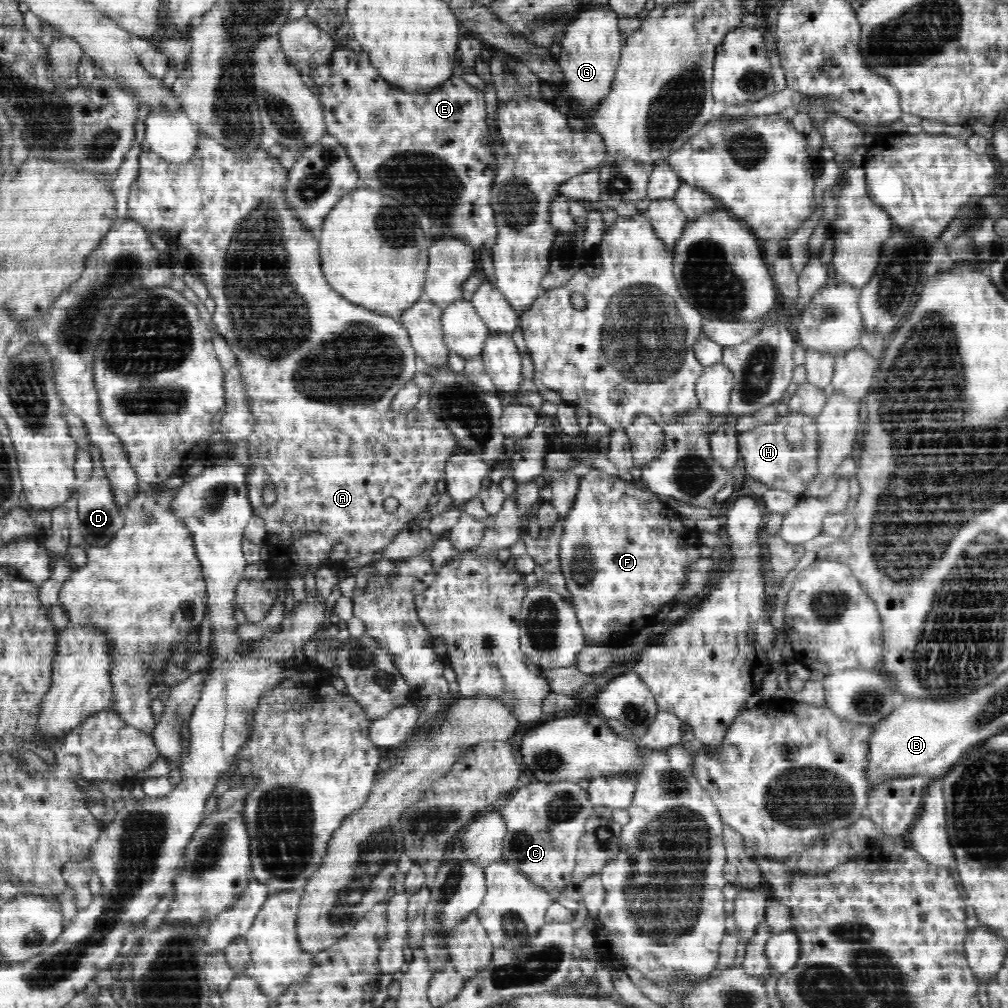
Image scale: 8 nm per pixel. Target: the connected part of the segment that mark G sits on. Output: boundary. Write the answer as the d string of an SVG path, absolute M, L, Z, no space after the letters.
M610 5L586 7L565 30L565 35L561 38L561 55L557 63L562 69L562 79L566 76L566 88L572 94L572 98L582 104L585 108L594 108L600 100L604 100L609 94L615 74L621 58L622 38L620 37L620 28L618 28L618 19Z

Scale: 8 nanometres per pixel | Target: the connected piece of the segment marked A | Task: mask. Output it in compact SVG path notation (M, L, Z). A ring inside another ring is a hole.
M199 134L197 150L188 164L170 164L158 156L155 152L144 151L140 153L139 158L140 171L138 178L130 186L128 197L127 216L133 217L138 224L144 225L146 232L151 234L159 233L168 239L170 245L182 246L186 248L192 256L198 260L198 272L201 274L201 280L204 280L209 295L214 299L216 310L212 316L213 323L216 324L217 332L220 337L224 337L230 350L238 363L238 370L242 373L242 388L246 391L246 404L250 405L250 412L254 415L254 432L248 436L250 442L250 455L254 466L250 472L272 472L272 476L263 477L260 484L260 474L256 476L247 476L246 486L248 498L253 513L265 520L267 538L265 543L268 545L269 558L267 563L270 574L265 580L246 580L236 588L235 606L240 608L245 614L246 623L258 624L274 608L274 604L284 601L287 592L292 589L292 582L300 578L304 582L306 572L322 572L322 568L332 568L334 572L346 572L346 564L350 560L358 560L358 556L374 556L374 552L380 552L385 546L388 546L394 537L402 530L410 528L419 517L428 510L428 500L433 495L436 482L443 480L445 475L445 464L449 458L456 454L460 446L457 437L452 436L448 428L445 428L445 420L434 416L434 414L416 414L414 410L408 414L396 414L388 406L392 404L392 396L413 379L416 374L416 351L412 346L408 331L405 325L397 317L374 314L366 308L358 308L356 304L350 304L346 298L338 296L326 280L324 274L320 272L320 254L318 254L318 242L312 232L302 232L298 228L298 220L294 220L294 212L288 212L286 200L282 200L282 184L286 184L286 170L278 162L278 158L266 154L262 148L254 152L254 156L249 156L250 162L242 162L236 154L231 154L216 139L210 139L210 135ZM265 480L271 480L275 488L276 501L268 506L264 503L263 486ZM386 498L396 498L399 506L395 513L390 513L384 508ZM336 542L342 542L348 547L346 560L330 560L329 552Z

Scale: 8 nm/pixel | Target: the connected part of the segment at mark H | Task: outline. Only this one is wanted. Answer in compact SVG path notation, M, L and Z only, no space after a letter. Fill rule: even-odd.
M784 411L781 416L768 424L757 424L754 430L740 432L737 436L739 452L745 462L745 469L748 476L759 480L772 490L788 490L799 496L805 496L806 484L814 480L818 473L819 445L818 425L816 419L802 413ZM786 428L800 428L804 438L800 444L791 444L786 439ZM798 462L798 470L792 472L790 464Z

